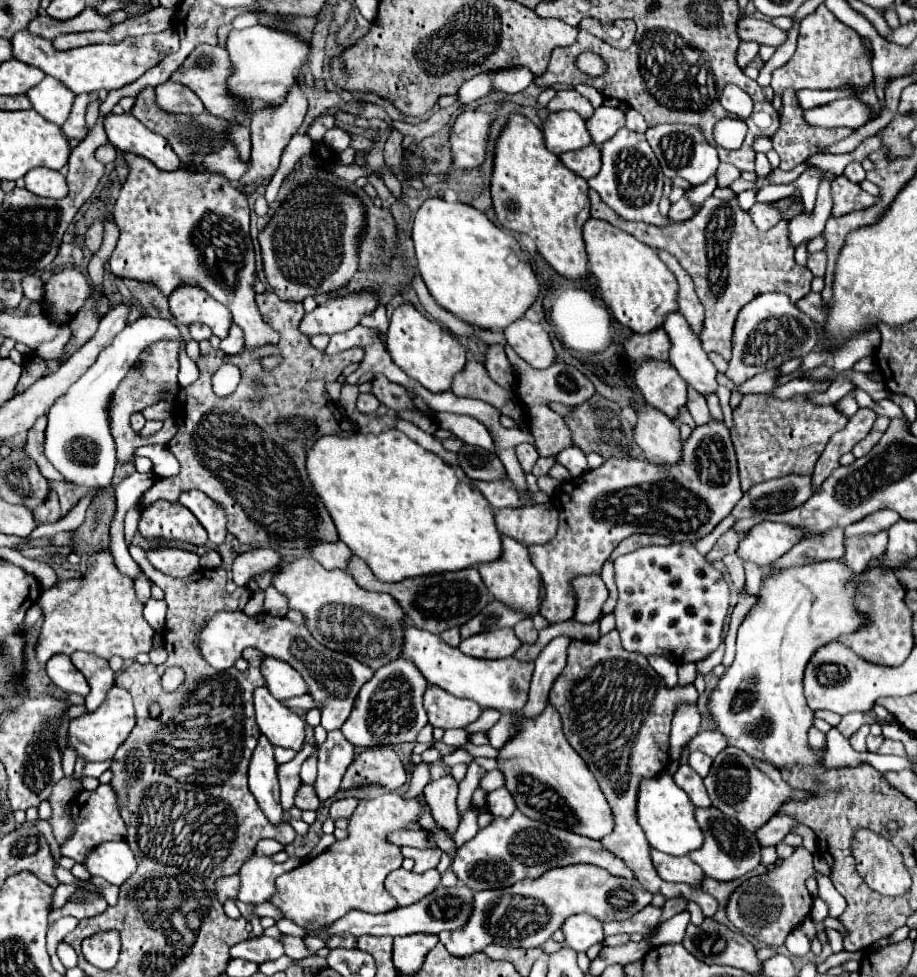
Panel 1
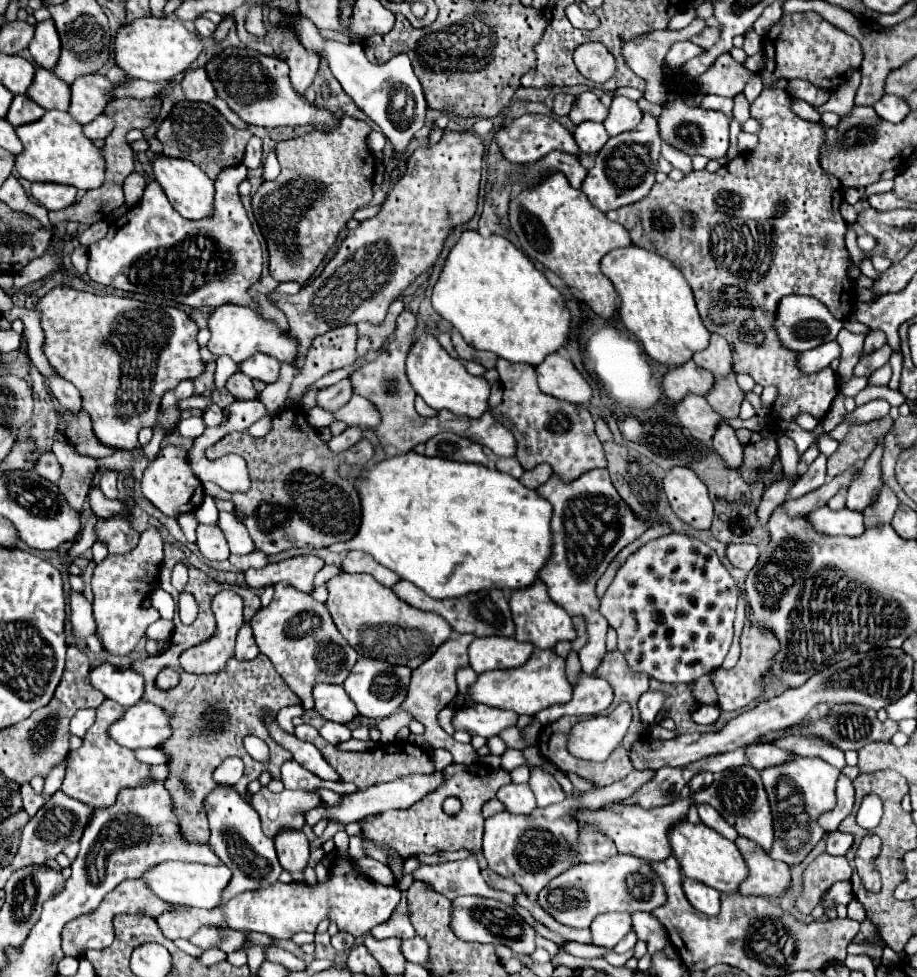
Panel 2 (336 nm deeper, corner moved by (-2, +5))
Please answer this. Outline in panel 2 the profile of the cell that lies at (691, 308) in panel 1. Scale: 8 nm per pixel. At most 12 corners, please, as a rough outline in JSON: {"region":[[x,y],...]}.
{"region":[[718,334],[692,356],[714,376],[732,372],[732,350]]}

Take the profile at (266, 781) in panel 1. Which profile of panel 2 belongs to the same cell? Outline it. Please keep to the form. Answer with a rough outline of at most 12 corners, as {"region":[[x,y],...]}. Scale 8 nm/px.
{"region":[[286,828],[276,834],[276,852],[282,868],[294,880],[310,856],[304,832]]}

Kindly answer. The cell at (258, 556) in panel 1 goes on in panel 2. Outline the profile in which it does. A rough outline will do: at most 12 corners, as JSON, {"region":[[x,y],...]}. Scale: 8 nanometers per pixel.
{"region":[[312,554],[248,568],[254,590],[288,582],[312,592],[312,580],[324,560]]}

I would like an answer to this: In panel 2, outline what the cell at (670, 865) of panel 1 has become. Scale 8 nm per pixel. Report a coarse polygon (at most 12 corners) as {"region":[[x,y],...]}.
{"region":[[682,878],[688,902],[708,914],[720,912],[720,892]]}

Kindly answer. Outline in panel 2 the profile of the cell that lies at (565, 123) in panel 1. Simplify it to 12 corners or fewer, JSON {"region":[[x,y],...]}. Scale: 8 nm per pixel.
{"region":[[600,122],[574,130],[582,154],[596,154],[610,136]]}

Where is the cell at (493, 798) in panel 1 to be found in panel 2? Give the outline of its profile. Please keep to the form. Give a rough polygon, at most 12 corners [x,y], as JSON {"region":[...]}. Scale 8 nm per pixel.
{"region":[[506,784],[496,796],[508,812],[530,814],[536,798],[528,784]]}

